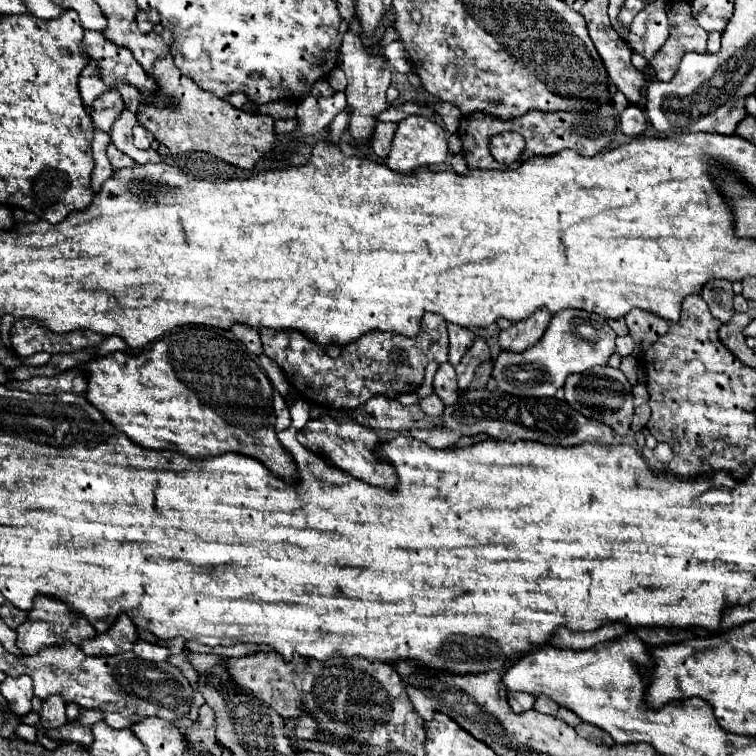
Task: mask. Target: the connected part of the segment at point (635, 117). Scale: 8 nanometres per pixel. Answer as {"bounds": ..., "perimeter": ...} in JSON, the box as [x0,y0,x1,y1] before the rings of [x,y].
{"bounds":[620,104,648,136],"perimeter":[[[630,104],[622,110],[620,114],[620,130],[626,136],[640,136],[644,134],[644,130],[648,128],[648,120],[644,116],[644,112],[640,110],[640,106]]]}

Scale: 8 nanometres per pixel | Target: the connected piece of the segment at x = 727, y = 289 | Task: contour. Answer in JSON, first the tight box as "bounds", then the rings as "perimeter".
{"bounds":[702,280,734,322],"perimeter":[[[710,280],[704,288],[702,288],[702,298],[706,300],[710,312],[714,318],[718,318],[720,322],[728,322],[734,314],[734,306],[732,306],[732,284],[726,280]]]}

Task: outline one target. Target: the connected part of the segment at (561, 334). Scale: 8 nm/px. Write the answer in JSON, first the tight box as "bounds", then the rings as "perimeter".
{"bounds":[492,308,616,398],"perimeter":[[[574,308],[560,310],[558,314],[554,314],[540,342],[536,342],[524,352],[502,350],[494,362],[492,378],[496,380],[498,388],[506,394],[532,396],[532,398],[554,396],[556,390],[564,386],[570,374],[606,364],[608,358],[614,354],[616,348],[614,340],[616,334],[602,316]]]}

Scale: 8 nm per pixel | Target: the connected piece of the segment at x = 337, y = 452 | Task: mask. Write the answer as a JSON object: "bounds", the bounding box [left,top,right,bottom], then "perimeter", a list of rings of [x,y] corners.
{"bounds":[296,416,396,488],"perimeter":[[[332,416],[310,418],[308,424],[296,434],[296,438],[308,450],[326,452],[322,456],[326,456],[332,464],[340,466],[342,470],[348,470],[348,474],[352,474],[354,478],[360,478],[372,486],[392,488],[396,484],[396,474],[392,474],[392,466],[388,466],[386,462],[376,462],[376,458],[372,458],[372,450],[380,444],[376,432],[358,424],[355,420],[344,419],[340,424]]]}

